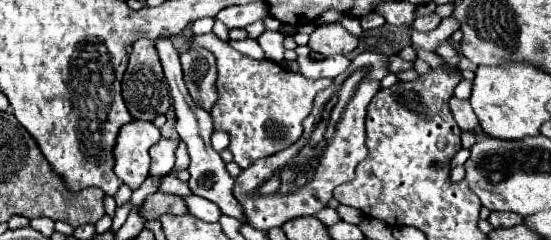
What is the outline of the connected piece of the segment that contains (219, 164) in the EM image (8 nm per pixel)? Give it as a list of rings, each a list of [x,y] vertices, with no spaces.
[[[158,39],[156,41],[156,49],[158,49],[158,55],[160,55],[160,61],[162,61],[162,67],[164,67],[164,77],[170,85],[170,95],[174,99],[174,113],[176,113],[176,131],[180,135],[180,139],[186,143],[188,147],[188,153],[190,153],[190,189],[194,195],[198,197],[204,197],[212,203],[216,203],[220,207],[220,211],[228,217],[234,217],[238,219],[240,223],[246,223],[246,219],[242,217],[242,207],[238,205],[236,197],[232,195],[232,187],[234,187],[234,179],[228,175],[226,171],[226,163],[222,161],[222,157],[212,149],[210,145],[210,135],[214,133],[214,127],[212,127],[212,117],[208,111],[204,109],[198,109],[198,105],[194,105],[186,85],[184,85],[184,79],[182,79],[182,67],[180,67],[180,57],[178,57],[178,51],[174,49],[172,41],[170,39]]]

